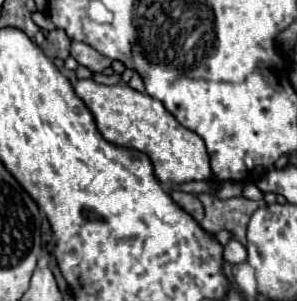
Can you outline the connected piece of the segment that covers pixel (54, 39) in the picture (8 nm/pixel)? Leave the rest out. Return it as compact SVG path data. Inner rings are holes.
M59 29L51 31L51 33L47 35L47 41L49 41L49 47L53 49L53 55L55 55L57 59L67 59L67 57L69 57L71 39L67 37L65 31L59 31Z

